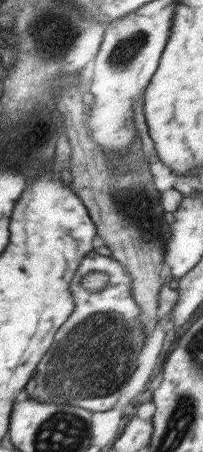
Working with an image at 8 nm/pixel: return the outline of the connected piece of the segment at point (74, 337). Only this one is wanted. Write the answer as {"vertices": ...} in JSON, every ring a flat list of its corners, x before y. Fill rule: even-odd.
{"vertices":[[91,250,83,257,71,282,74,312,55,335,52,345,35,374,45,378,29,379,27,392,33,398,80,406,91,412,105,412,120,398,121,386,137,368,137,358,145,345,145,332,138,320,140,309,132,298,131,276,121,262],[89,272,107,274,107,285,92,292,81,285]]}

